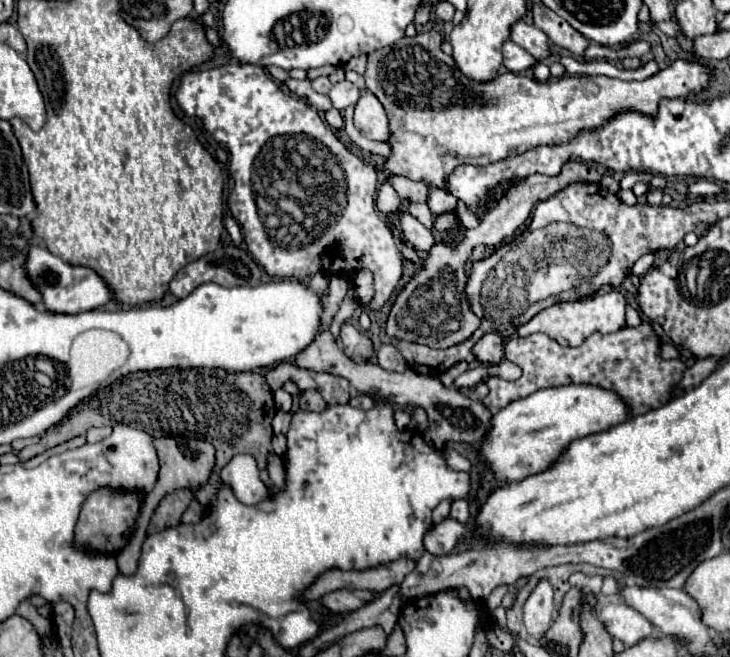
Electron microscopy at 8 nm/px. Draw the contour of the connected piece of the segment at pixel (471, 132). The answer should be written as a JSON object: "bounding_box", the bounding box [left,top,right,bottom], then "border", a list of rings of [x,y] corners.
{"bounding_box":[365,31,711,187],"border":[[[423,31],[415,37],[403,37],[391,47],[379,49],[367,57],[365,85],[381,101],[389,115],[391,153],[383,167],[391,175],[403,175],[411,181],[423,181],[427,187],[447,187],[447,179],[455,167],[477,159],[477,165],[497,163],[511,155],[525,153],[539,145],[563,145],[583,131],[595,131],[623,111],[637,111],[649,117],[657,115],[661,99],[681,99],[707,89],[711,81],[711,65],[699,59],[675,59],[659,73],[643,81],[621,81],[611,77],[561,77],[537,81],[527,75],[501,73],[491,81],[473,81],[465,77],[455,59],[441,51],[441,35]]]}

